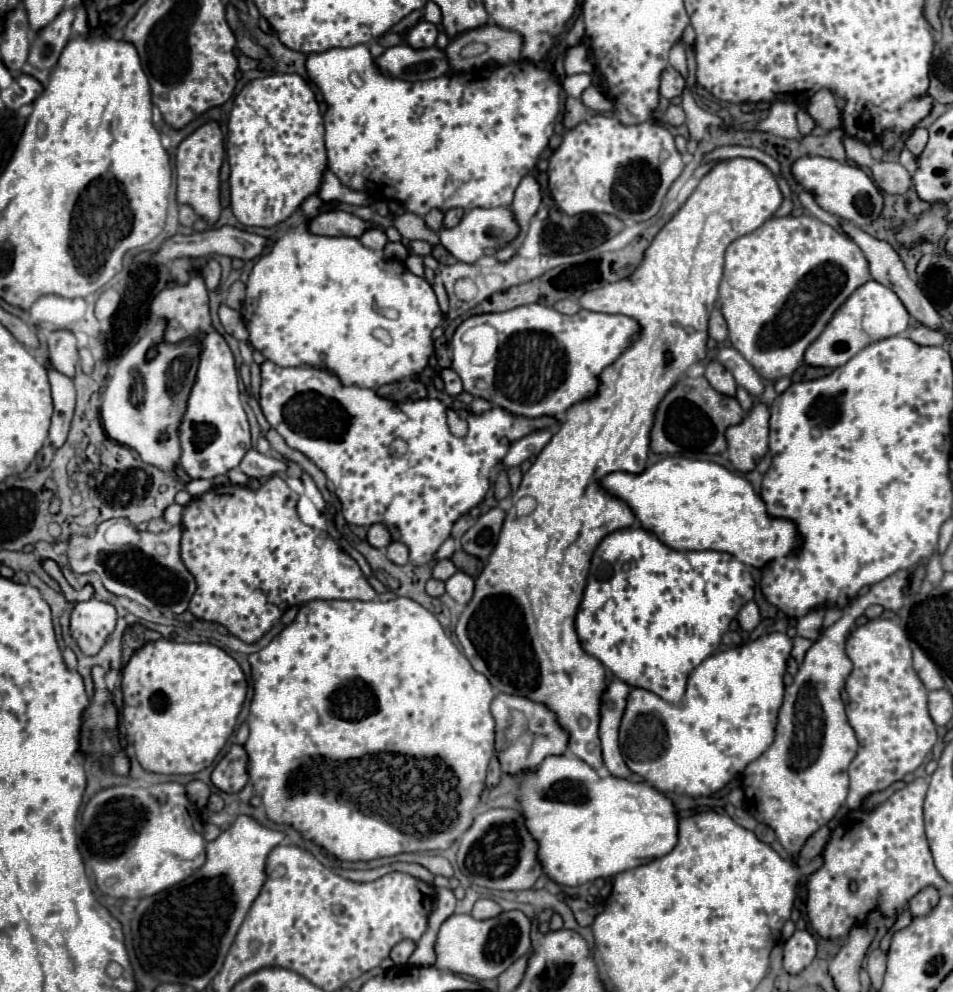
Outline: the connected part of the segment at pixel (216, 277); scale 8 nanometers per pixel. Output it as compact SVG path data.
M208 260L208 264L202 270L202 276L204 276L206 288L208 290L216 290L218 282L220 282L220 264L216 260Z

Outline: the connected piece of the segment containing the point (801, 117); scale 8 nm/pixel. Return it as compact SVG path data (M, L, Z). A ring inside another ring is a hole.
M800 108L800 112L798 112L798 130L800 130L800 134L802 134L802 136L810 134L814 126L816 126L816 124L814 124L814 120L808 116L806 108Z

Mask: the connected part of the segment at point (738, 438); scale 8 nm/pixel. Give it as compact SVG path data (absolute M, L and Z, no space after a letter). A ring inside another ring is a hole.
M756 404L738 426L726 430L730 464L738 472L750 472L768 452L768 420L766 404Z

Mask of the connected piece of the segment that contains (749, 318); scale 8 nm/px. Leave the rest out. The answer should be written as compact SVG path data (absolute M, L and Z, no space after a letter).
M808 214L770 218L758 230L736 238L726 250L718 303L728 324L728 340L762 378L790 376L804 362L806 348L820 336L838 306L868 278L868 260L862 250L832 226Z

